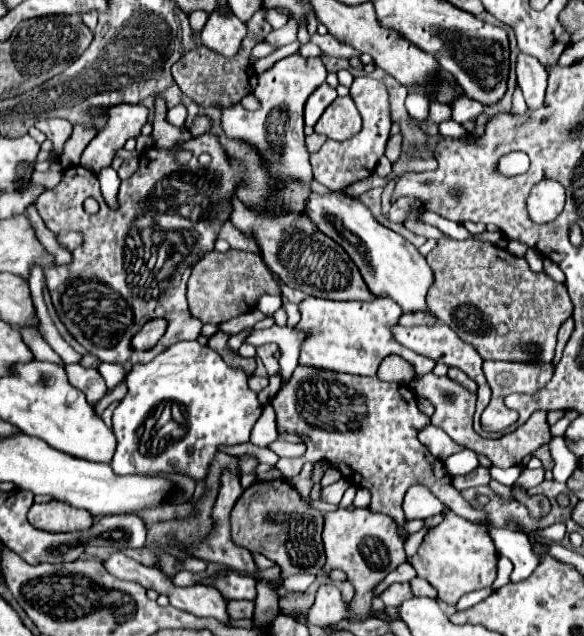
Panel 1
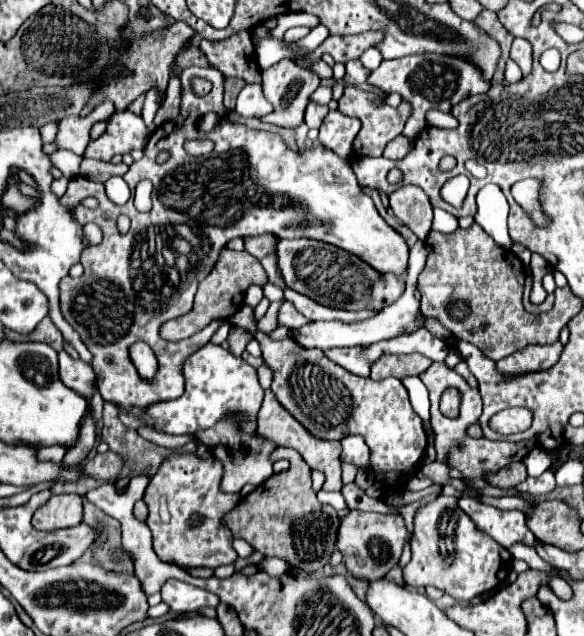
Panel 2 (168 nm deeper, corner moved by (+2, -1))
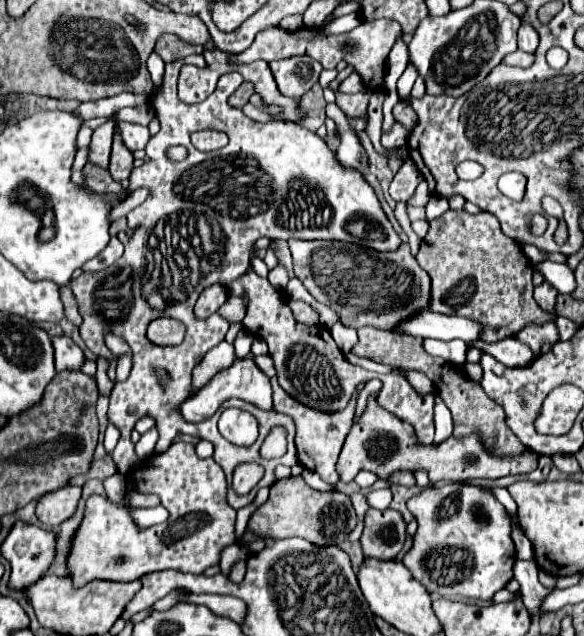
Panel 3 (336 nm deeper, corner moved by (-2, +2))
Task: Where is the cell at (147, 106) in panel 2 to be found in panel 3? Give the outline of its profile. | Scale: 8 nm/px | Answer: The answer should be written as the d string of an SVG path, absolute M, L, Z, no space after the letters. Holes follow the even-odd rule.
M153 52L153 54L149 56L149 60L147 60L147 68L149 68L151 80L153 80L153 94L151 94L151 96L155 96L155 94L159 94L159 90L161 90L161 86L163 86L165 64L163 64L163 60Z

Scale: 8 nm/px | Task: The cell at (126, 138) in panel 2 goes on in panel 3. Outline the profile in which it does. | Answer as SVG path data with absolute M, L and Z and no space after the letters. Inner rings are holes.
M119 122L115 126L115 132L121 134L121 140L125 142L125 146L129 150L143 150L151 138L147 126L139 126L139 124L131 124L131 122Z

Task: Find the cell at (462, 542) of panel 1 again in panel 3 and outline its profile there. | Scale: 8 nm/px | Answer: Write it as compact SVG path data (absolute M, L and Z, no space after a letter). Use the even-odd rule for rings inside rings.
M471 484L435 486L413 496L407 508L417 518L419 528L403 564L429 592L439 592L443 598L461 596L491 602L493 594L513 578L511 522L505 508L489 492Z

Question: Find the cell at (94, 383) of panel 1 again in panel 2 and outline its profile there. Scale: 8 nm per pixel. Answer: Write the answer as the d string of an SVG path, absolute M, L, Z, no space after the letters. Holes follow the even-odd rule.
M65 351L59 353L59 379L63 385L73 389L79 395L85 395L91 399L93 385L95 385L95 373L93 367L81 359L71 359Z

